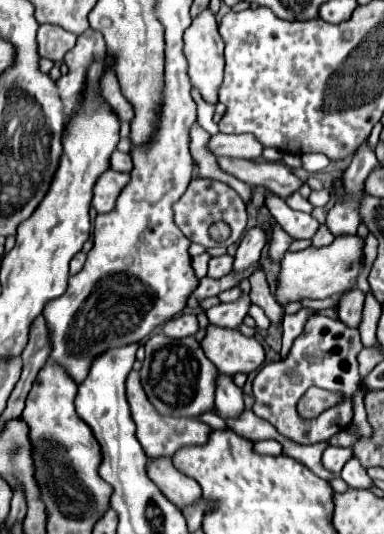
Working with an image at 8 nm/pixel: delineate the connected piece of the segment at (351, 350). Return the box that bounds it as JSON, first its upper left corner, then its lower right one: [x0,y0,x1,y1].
[253,313,363,445]

